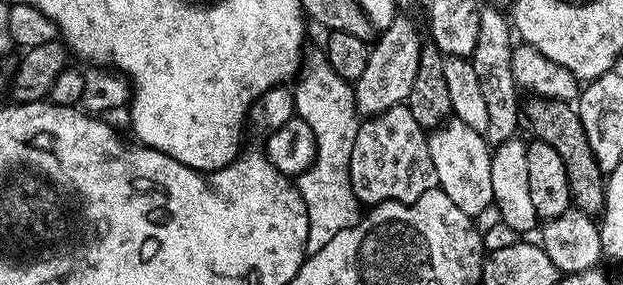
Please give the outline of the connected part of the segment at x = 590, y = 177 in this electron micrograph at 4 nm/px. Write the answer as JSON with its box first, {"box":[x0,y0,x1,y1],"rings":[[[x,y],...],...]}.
{"box":[523,96,607,215],"rings":[[[536,96],[530,97],[529,100],[530,102],[526,101],[523,106],[524,121],[529,121],[529,126],[533,129],[532,137],[536,141],[551,144],[551,148],[559,152],[559,157],[567,168],[567,184],[572,205],[587,215],[600,215],[605,208],[607,178],[591,152],[591,144],[587,144],[587,132],[583,132],[581,117],[568,101]]]}

